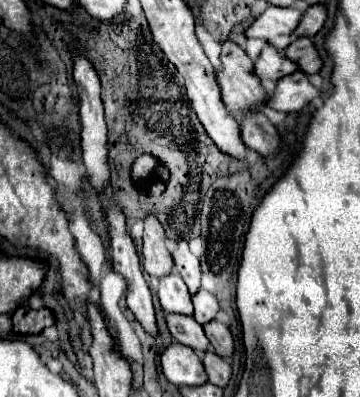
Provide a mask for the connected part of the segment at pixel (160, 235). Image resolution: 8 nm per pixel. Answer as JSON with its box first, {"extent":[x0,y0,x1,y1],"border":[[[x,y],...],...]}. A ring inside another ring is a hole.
{"extent":[143,216,173,278],"border":[[[155,216],[145,218],[145,232],[143,232],[143,270],[153,276],[161,278],[173,270],[173,256],[165,244],[167,236],[163,226]]]}

